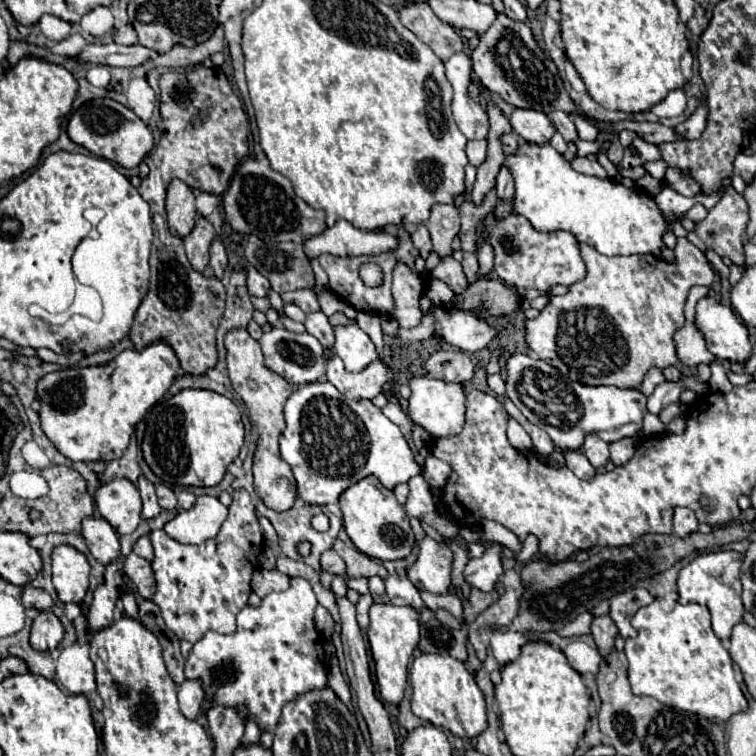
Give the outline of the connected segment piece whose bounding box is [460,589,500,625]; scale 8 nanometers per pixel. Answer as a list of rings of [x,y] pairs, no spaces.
[[[472,589],[468,599],[464,599],[464,597],[460,597],[460,599],[462,599],[462,607],[464,607],[464,619],[470,625],[484,609],[488,609],[492,603],[496,603],[500,599],[500,593],[498,591],[482,593],[478,589]]]

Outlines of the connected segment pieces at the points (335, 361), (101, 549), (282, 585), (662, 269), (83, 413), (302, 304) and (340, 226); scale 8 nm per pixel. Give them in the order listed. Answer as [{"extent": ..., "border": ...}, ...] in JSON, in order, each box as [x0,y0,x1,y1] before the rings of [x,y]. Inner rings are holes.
[{"extent":[326,355,396,401],"border":[[[336,355],[328,361],[326,377],[328,381],[348,399],[362,401],[362,399],[374,399],[378,393],[382,393],[382,385],[396,375],[396,369],[388,369],[384,363],[374,361],[360,373],[348,373],[344,369],[342,359]]]},{"extent":[82,519,120,565],"border":[[[84,519],[82,521],[82,537],[94,559],[102,565],[108,565],[120,557],[120,541],[118,533],[106,519]]]},{"extent":[252,569,290,597],"border":[[[258,569],[258,571],[252,575],[252,591],[254,591],[258,597],[268,595],[270,591],[286,590],[289,584],[290,578],[280,573],[277,569]]]},{"extent":[526,237,714,389],"border":[[[686,237],[678,239],[676,263],[652,255],[606,257],[586,243],[580,245],[580,255],[586,263],[586,277],[574,283],[566,295],[552,297],[536,319],[526,321],[526,343],[542,361],[582,385],[638,389],[650,367],[668,367],[678,363],[672,335],[684,325],[684,303],[688,291],[694,285],[710,285],[714,269],[706,255]]]},{"extent":[36,343,178,463],"border":[[[154,343],[144,351],[122,351],[116,359],[112,359],[104,367],[70,367],[62,371],[54,371],[44,375],[36,385],[36,397],[40,399],[40,425],[46,437],[54,443],[54,447],[68,457],[70,461],[104,461],[110,463],[120,459],[128,447],[130,435],[134,433],[136,423],[146,415],[146,411],[162,399],[162,395],[170,389],[176,373],[178,373],[178,359],[174,351],[166,343]]]},{"extent":[282,289,320,313],"border":[[[300,289],[300,291],[288,291],[282,295],[284,303],[294,303],[298,305],[304,313],[314,313],[320,311],[320,303],[316,299],[316,293],[312,289]]]},{"extent":[304,221,398,257],"border":[[[338,221],[334,227],[326,229],[322,235],[312,237],[304,243],[308,257],[318,257],[322,253],[338,257],[354,255],[378,255],[394,251],[398,247],[398,237],[386,231],[362,231],[348,221]]]}]

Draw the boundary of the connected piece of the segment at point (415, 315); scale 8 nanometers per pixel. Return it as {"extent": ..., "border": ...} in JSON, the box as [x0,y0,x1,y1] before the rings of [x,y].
{"extent":[392,261,426,329],"border":[[[402,261],[394,267],[394,279],[392,279],[392,295],[394,295],[394,309],[392,317],[400,323],[400,327],[412,329],[420,323],[422,311],[414,305],[420,305],[420,297],[426,291],[426,277],[424,273],[414,271],[412,267],[404,265]]]}

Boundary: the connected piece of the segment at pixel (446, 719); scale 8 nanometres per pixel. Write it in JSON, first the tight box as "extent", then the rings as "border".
{"extent":[410,653,486,737],"border":[[[428,653],[420,655],[410,669],[412,683],[412,713],[436,727],[448,729],[456,737],[476,737],[486,731],[486,703],[474,677],[466,665],[450,655]]]}

